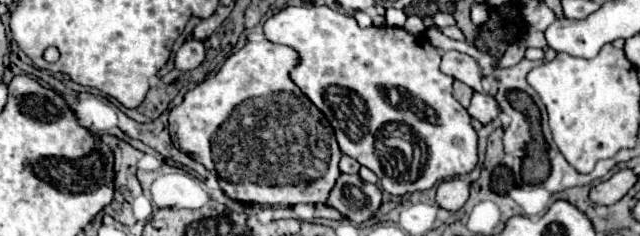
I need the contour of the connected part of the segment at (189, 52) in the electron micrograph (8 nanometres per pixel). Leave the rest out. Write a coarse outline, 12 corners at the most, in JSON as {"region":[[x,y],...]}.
{"region":[[199,39],[181,45],[175,67],[191,71],[205,59],[205,45]]}

